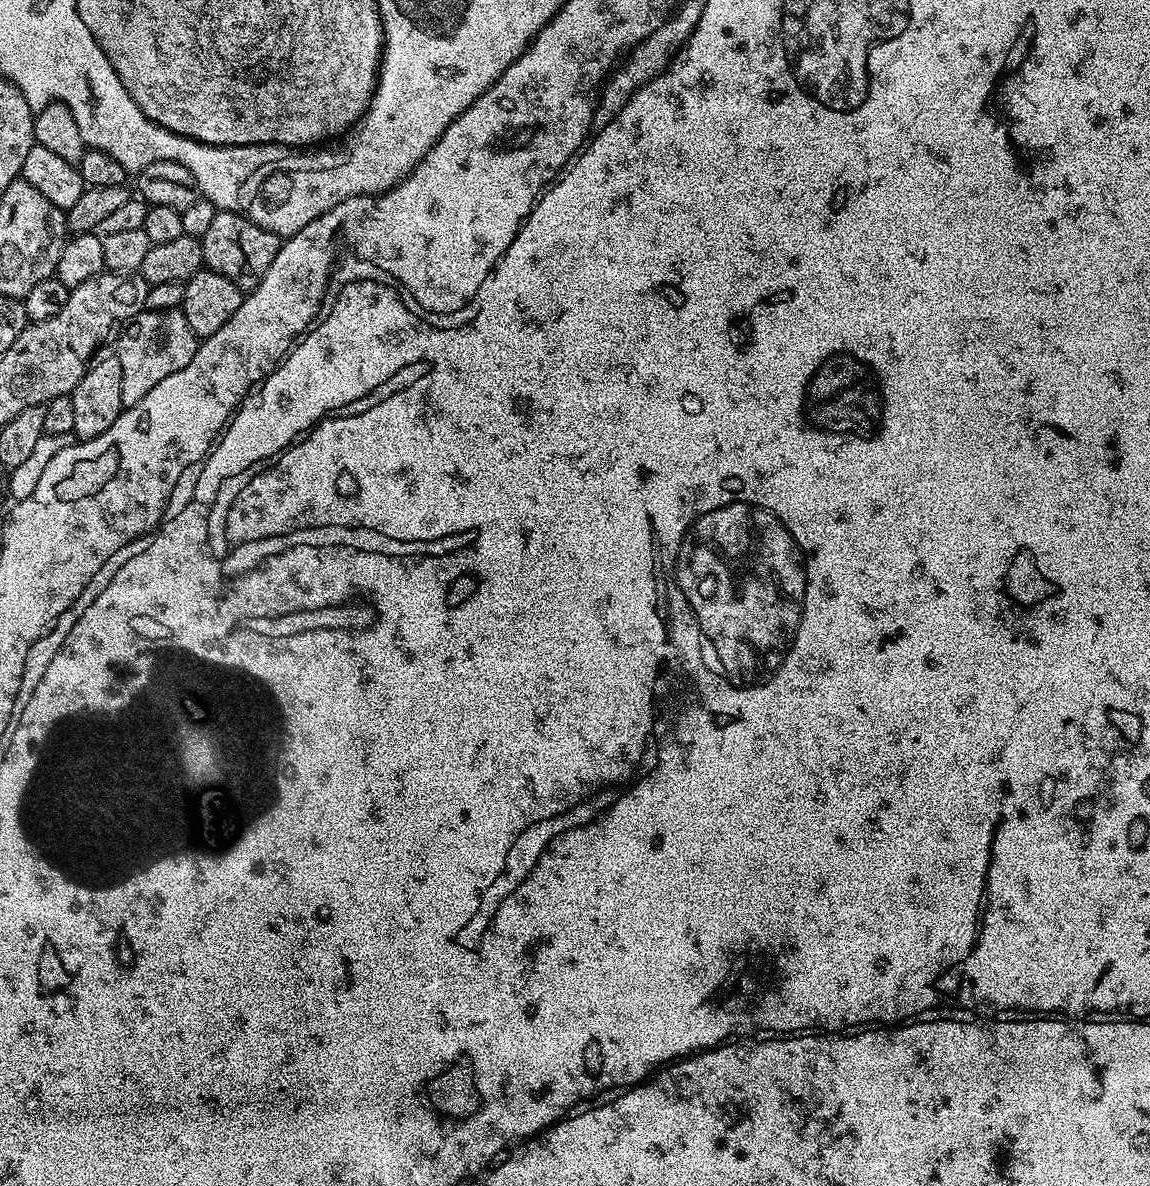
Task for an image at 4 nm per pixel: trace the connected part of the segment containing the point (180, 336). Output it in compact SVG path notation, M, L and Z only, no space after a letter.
M180 308L145 310L124 325L114 347L118 362L122 362L122 402L125 408L132 408L142 402L162 378L178 374L182 366L190 363L198 347L198 338L194 330L190 330L190 322L186 322Z

